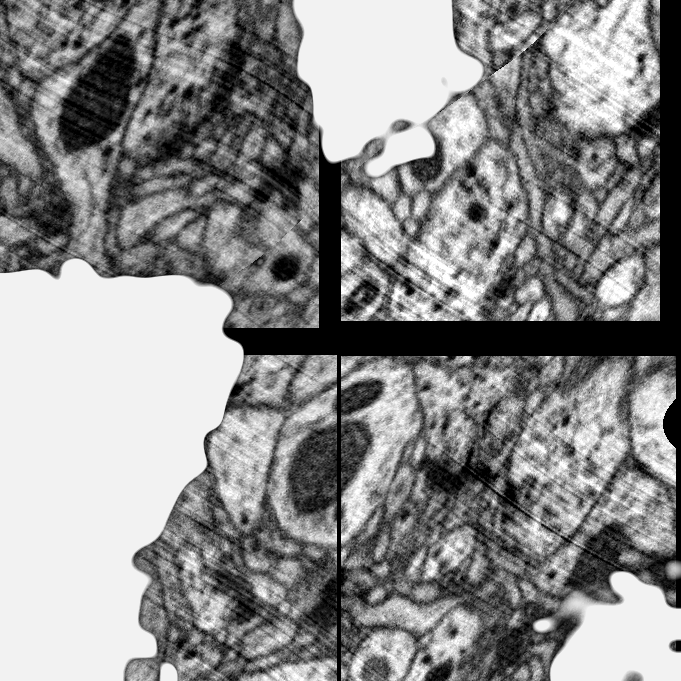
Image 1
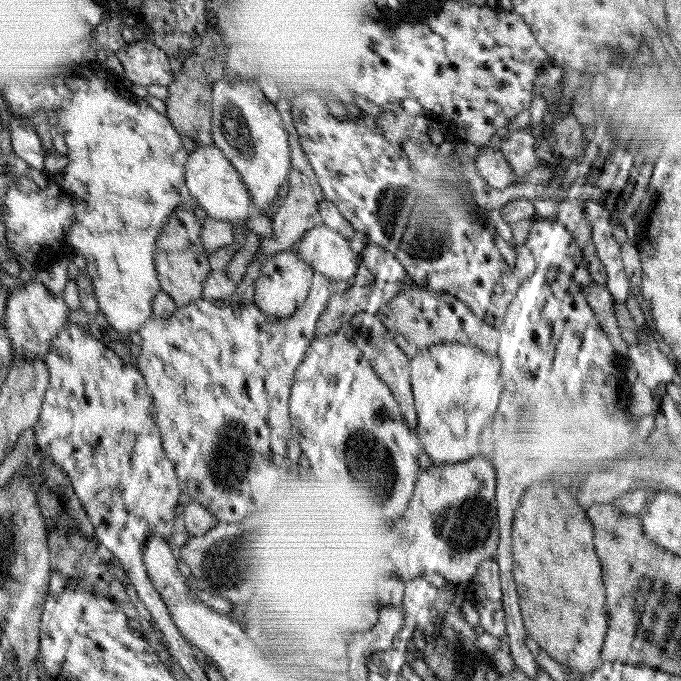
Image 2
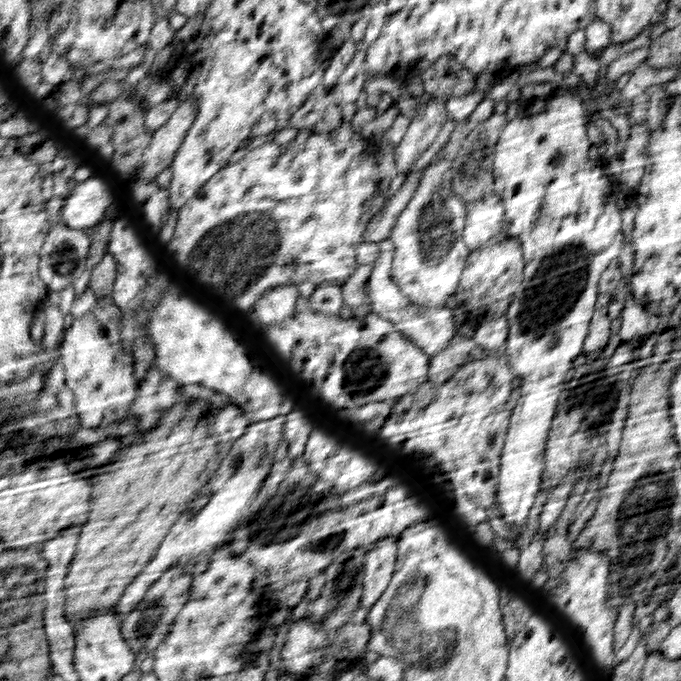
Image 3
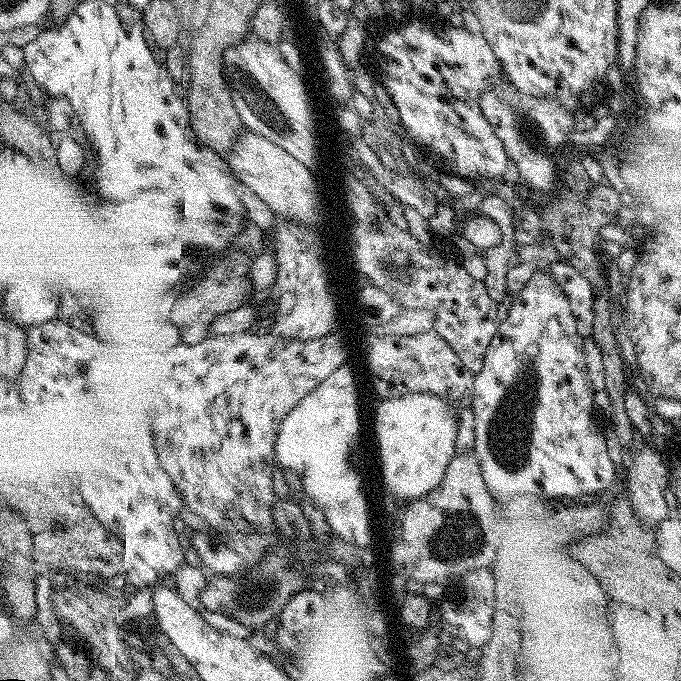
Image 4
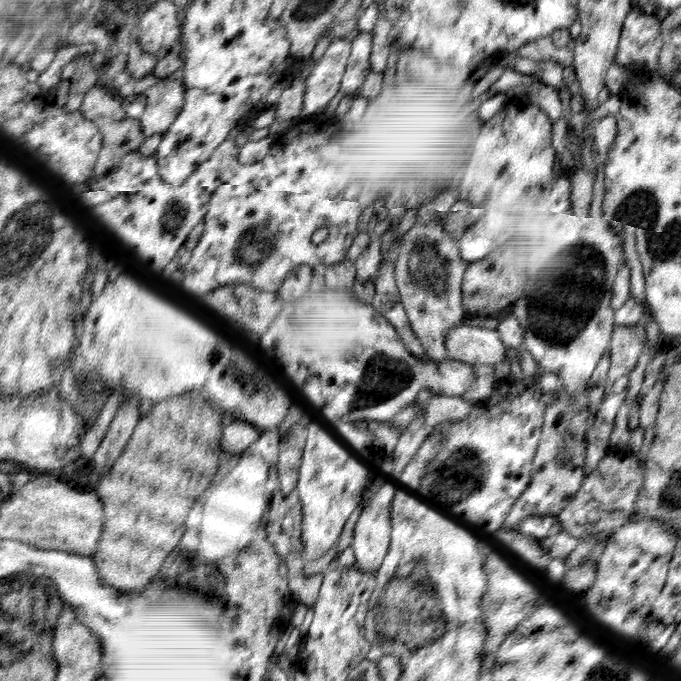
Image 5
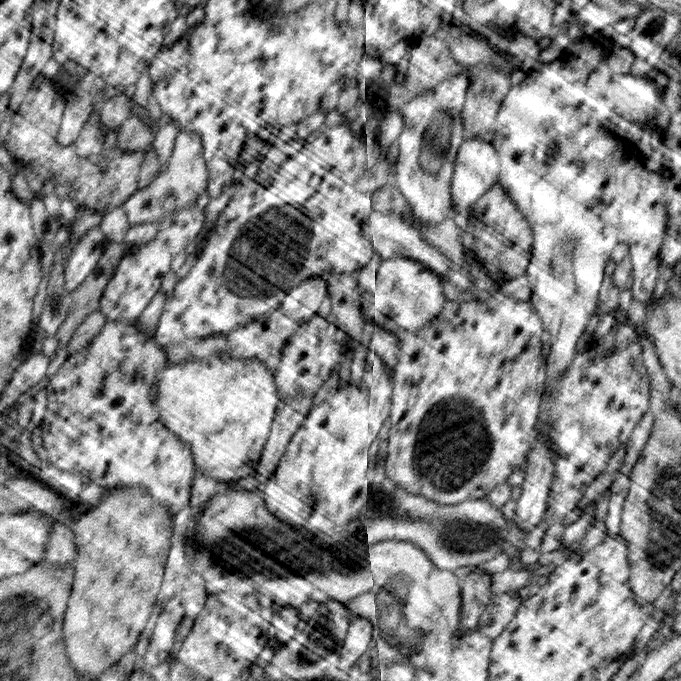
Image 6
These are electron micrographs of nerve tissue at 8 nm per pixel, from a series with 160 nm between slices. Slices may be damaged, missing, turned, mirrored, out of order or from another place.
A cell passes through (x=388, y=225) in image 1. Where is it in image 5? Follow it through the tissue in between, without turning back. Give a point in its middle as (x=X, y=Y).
(x=344, y=361)

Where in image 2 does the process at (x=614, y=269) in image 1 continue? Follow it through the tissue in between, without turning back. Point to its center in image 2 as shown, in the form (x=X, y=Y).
(x=32, y=314)

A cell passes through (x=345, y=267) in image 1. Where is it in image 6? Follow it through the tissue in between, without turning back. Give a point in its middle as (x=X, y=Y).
(x=389, y=235)

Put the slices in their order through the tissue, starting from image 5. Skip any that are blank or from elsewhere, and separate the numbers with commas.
5, 3, 6, 2, 4, 1

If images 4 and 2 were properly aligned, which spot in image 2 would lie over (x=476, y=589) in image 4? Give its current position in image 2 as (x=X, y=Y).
(x=488, y=574)

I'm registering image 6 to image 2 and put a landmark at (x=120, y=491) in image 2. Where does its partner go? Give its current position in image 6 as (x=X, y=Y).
(x=564, y=470)

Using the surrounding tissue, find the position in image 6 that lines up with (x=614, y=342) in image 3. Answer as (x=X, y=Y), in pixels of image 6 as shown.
(x=627, y=314)

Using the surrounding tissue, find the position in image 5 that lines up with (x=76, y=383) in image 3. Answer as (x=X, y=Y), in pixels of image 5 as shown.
(x=73, y=397)

